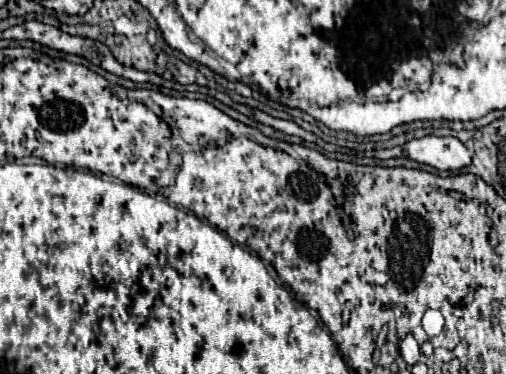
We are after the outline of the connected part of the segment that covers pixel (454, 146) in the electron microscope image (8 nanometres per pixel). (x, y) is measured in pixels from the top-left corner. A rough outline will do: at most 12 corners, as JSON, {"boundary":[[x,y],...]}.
{"boundary":[[425,136],[377,150],[437,170],[471,164],[471,150],[453,136]]}

